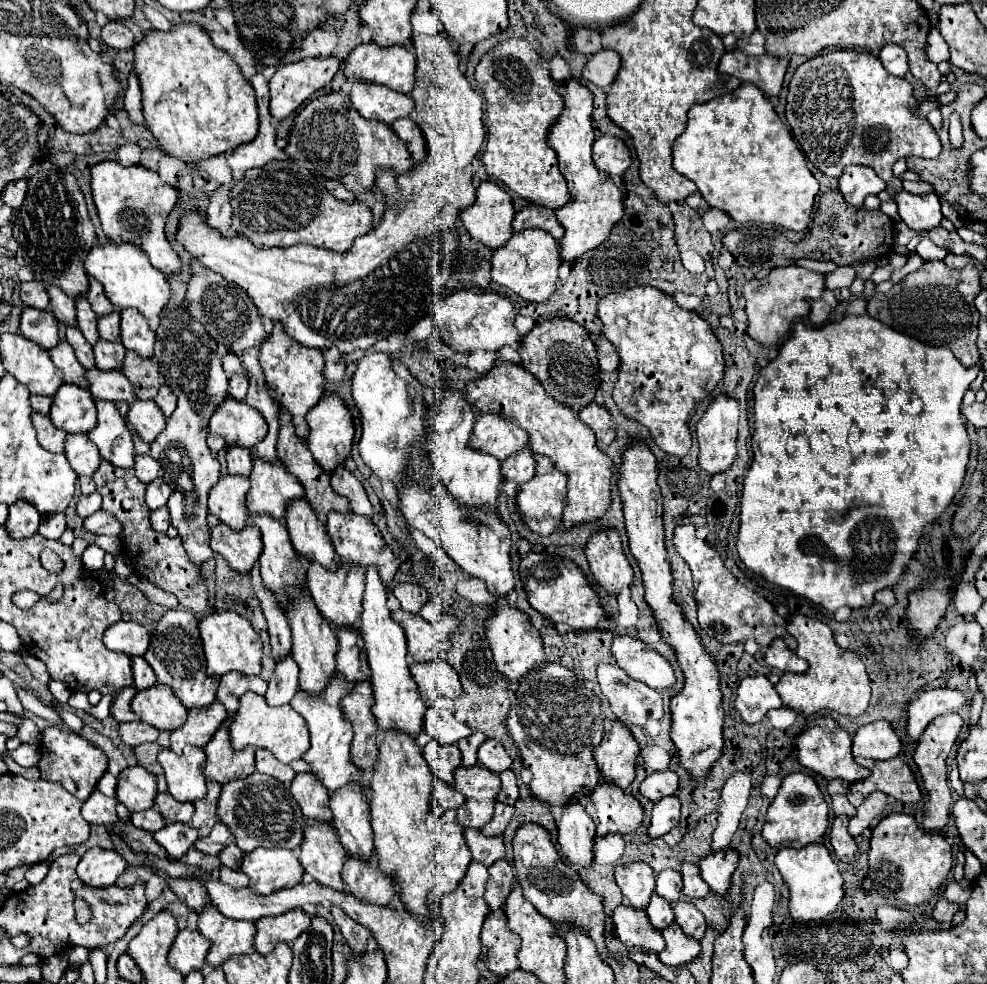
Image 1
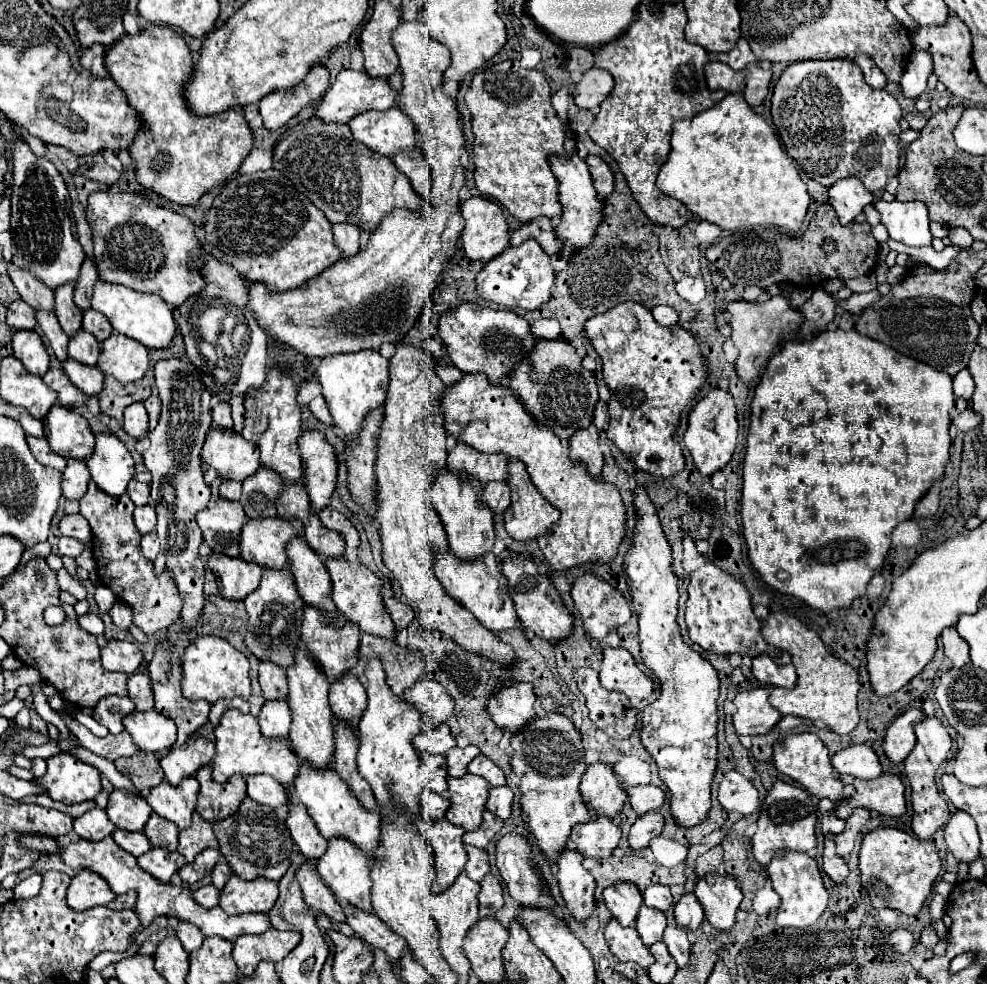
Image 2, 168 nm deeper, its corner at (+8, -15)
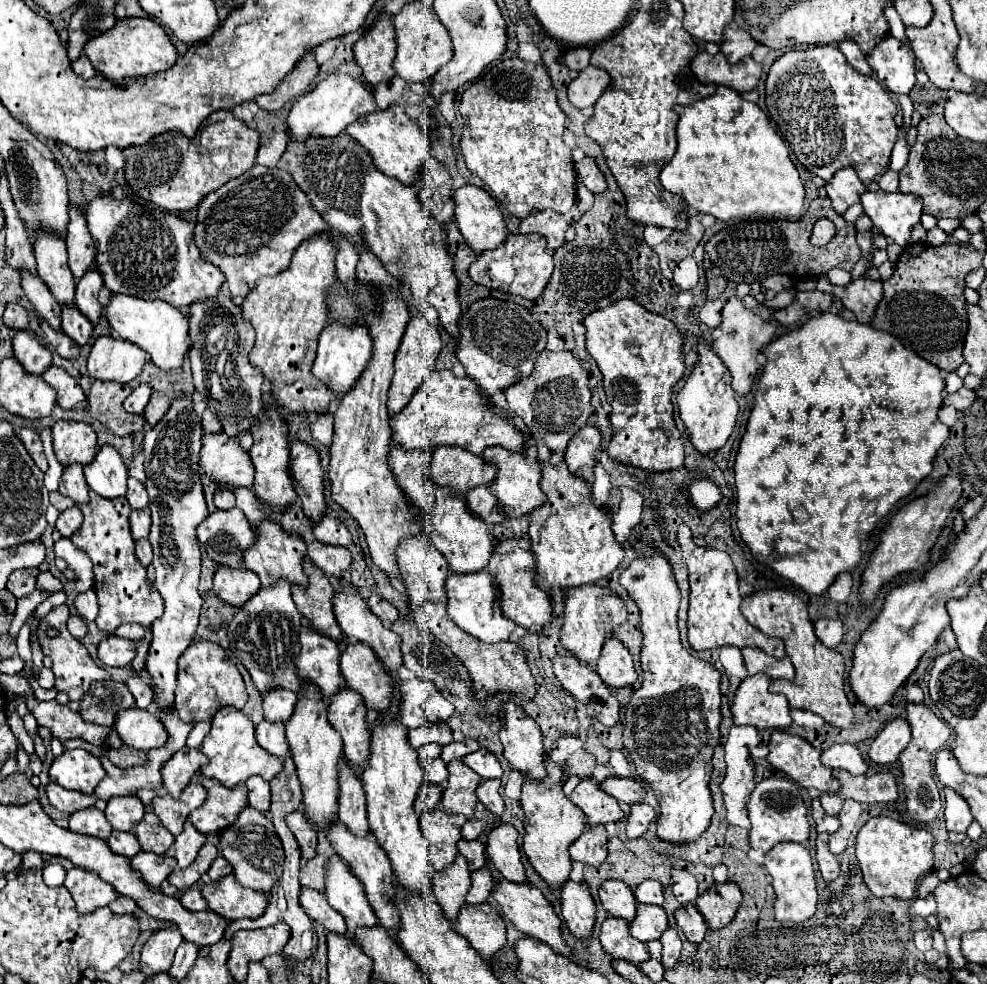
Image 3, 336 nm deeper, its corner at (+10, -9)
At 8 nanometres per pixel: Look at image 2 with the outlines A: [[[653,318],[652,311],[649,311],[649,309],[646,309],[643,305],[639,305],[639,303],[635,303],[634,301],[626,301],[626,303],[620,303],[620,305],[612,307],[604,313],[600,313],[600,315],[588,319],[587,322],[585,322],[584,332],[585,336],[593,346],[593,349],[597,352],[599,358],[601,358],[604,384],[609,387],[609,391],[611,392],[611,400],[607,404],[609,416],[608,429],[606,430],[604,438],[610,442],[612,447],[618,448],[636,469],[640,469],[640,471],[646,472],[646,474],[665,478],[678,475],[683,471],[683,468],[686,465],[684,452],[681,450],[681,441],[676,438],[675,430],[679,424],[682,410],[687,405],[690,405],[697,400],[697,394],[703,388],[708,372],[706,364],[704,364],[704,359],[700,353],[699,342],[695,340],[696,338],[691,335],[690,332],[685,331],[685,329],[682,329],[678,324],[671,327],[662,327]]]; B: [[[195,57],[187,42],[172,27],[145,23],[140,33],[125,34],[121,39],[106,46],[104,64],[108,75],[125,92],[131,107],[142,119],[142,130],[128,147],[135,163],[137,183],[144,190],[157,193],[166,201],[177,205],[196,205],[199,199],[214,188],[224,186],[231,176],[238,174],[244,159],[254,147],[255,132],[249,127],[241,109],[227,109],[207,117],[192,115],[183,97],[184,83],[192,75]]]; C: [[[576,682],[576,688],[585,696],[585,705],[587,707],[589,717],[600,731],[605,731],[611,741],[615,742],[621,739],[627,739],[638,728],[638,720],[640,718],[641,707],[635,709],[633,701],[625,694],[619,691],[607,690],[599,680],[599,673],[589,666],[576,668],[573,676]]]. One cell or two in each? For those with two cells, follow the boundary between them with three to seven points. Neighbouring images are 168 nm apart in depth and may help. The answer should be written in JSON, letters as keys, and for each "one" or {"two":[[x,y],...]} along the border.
{"A":"one","B":"one","C":"one"}

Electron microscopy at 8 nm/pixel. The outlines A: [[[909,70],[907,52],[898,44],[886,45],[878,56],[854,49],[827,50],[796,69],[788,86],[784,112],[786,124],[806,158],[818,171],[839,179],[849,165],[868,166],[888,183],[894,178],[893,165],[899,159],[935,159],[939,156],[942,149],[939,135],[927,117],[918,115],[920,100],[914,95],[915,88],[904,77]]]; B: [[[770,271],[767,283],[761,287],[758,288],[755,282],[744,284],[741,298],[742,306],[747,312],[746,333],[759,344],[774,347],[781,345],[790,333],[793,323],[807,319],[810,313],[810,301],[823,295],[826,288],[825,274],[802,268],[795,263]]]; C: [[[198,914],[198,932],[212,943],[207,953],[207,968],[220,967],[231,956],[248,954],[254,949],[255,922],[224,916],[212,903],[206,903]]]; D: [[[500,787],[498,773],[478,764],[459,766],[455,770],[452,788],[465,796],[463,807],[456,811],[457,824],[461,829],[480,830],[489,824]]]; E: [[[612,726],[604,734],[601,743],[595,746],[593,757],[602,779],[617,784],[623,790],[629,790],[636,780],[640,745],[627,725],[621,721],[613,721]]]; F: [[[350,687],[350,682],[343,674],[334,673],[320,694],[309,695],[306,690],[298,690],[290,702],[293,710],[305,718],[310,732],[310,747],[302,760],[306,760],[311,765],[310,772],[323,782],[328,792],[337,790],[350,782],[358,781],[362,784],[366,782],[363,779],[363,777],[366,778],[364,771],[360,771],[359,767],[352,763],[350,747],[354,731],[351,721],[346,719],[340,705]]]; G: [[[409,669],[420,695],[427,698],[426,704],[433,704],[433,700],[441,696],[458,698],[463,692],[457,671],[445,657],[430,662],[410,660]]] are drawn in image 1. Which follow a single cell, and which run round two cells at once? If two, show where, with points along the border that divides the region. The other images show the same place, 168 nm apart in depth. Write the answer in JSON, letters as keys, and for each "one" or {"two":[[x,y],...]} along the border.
{"A":{"two":[[878,56],[882,65],[889,72],[903,77]]},"B":"one","C":"one","D":"one","E":"one","F":"one","G":"one"}

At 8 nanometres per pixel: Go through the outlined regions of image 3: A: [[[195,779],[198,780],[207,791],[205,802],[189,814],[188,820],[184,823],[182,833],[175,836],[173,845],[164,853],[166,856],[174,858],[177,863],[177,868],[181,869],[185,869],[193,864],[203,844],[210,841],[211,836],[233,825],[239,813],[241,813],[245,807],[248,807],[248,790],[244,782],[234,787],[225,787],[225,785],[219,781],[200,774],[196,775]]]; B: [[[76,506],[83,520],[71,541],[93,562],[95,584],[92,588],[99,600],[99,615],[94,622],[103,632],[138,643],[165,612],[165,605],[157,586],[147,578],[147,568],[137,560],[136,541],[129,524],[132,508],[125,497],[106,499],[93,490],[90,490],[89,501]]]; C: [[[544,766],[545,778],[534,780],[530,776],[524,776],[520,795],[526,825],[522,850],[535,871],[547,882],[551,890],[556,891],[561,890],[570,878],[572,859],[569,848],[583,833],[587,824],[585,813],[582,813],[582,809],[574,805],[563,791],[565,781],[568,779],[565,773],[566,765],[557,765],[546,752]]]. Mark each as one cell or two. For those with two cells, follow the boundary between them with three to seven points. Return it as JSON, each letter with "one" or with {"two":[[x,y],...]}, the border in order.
{"A":{"two":[[187,820],[198,829],[209,837]]},"B":{"two":[[145,630],[138,623],[131,622],[121,624],[114,633]]},"C":"one"}

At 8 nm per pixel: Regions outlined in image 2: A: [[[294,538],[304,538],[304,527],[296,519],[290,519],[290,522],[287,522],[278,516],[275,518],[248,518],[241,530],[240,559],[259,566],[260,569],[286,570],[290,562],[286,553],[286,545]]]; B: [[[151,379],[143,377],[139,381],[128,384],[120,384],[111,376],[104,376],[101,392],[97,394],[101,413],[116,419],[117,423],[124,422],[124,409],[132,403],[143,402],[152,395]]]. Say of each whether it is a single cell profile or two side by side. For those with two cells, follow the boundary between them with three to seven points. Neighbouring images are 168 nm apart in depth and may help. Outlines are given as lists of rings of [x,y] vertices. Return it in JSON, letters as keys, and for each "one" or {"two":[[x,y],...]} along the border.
{"A":"one","B":"one"}

